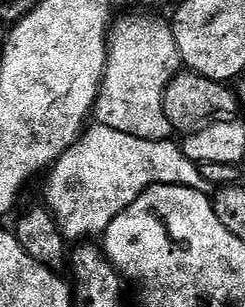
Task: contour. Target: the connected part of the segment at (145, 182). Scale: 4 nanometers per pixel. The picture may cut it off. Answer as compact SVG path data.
M94 123L82 131L75 144L55 162L50 169L43 204L52 216L62 238L67 242L80 241L89 234L102 235L115 218L153 186L185 186L204 191L208 183L203 180L200 167L190 161L182 147L172 139L141 139Z

